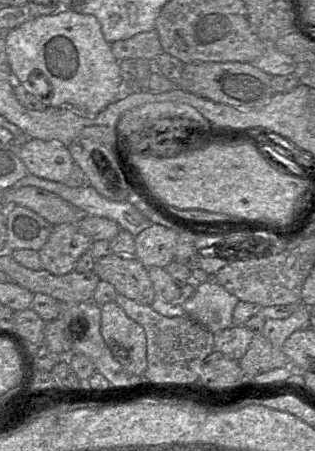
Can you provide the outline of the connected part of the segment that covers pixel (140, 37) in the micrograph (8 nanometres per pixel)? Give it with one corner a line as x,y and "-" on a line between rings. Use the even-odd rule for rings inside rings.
156,29
138,33
126,40
115,41
111,43
111,51
118,61
132,58
153,61
164,52

